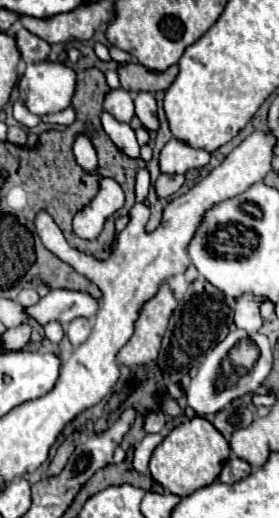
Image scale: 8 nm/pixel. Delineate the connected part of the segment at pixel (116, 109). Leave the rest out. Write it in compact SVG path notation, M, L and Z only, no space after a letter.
M119 88L119 90L111 90L107 96L105 96L105 110L119 122L125 122L129 124L131 118L135 116L135 106L133 106L133 96Z

